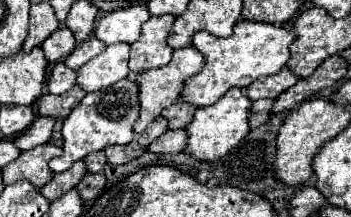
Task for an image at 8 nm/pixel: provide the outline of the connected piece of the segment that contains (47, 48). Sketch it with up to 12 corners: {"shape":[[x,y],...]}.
{"shape":[[64,25],[42,43],[50,63],[66,59],[74,47]]}

